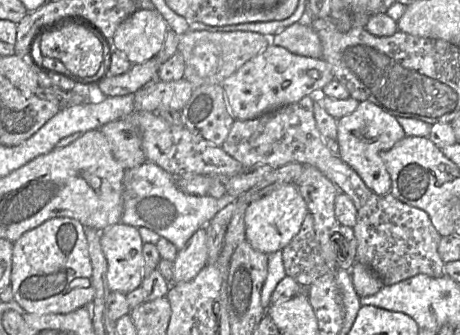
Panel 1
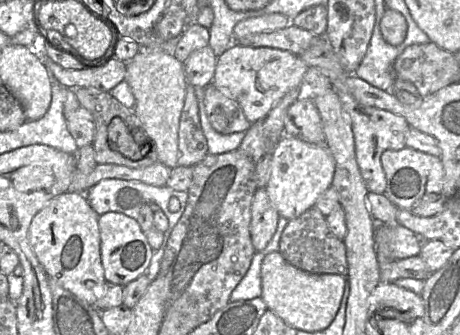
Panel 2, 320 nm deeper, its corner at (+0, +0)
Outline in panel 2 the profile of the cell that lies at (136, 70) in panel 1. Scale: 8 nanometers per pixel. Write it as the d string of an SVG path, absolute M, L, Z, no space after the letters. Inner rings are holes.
M46 55L46 67L61 85L69 89L87 88L109 92L124 81L126 75L126 63L116 58L101 66L73 70L61 67Z

